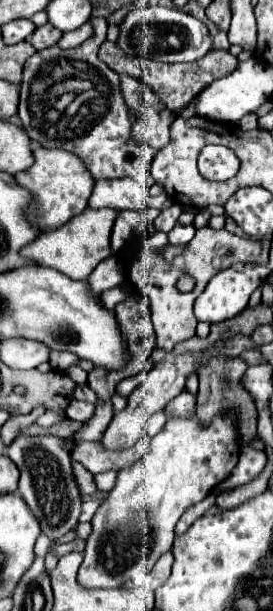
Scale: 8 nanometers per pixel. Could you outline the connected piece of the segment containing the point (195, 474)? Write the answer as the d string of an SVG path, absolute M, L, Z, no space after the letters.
M233 415L215 417L207 427L201 427L195 417L169 419L163 431L151 439L147 455L139 459L135 465L119 471L115 487L109 491L107 499L97 509L91 521L93 531L87 537L85 559L79 567L77 583L85 589L111 589L111 587L121 587L125 581L129 581L133 569L151 569L153 563L165 551L171 549L171 543L175 539L173 535L175 523L185 513L185 509L203 501L213 491L213 487L217 487L217 483L221 483L229 475L229 471L233 471L233 467L237 465L237 457L239 457L239 439Z

